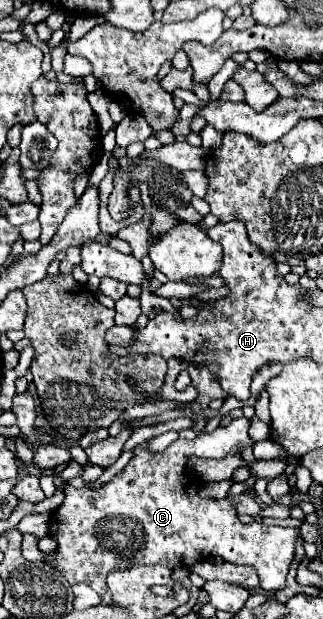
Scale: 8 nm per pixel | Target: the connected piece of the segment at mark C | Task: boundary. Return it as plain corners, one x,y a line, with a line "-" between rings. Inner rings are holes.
239,417
239,419
233,419
233,423
229,423
227,427
217,427
213,433
209,435
199,435
195,441
173,441
163,453
147,453
143,447
135,447
135,455
131,457
131,461
125,465
125,469
121,473
117,473
103,489
75,489
71,485
65,487
65,501
61,503
61,507
57,507
57,511
51,515
51,525
49,525
49,537
57,543
57,549
55,553
47,553
45,555
45,561
49,565
53,565
59,573
63,573
63,577
75,585
75,583
85,583
89,587
93,587
101,597
103,597
103,603
111,603
111,594
106,584
106,577
115,571
115,569
127,569
129,565
151,565
151,563
159,563
159,565
171,565
171,567
177,567
177,565
193,565
197,561
205,561
213,555
221,555
225,561
229,563
241,563
241,565
253,565
257,571
259,571
259,580
260,587
265,589
265,591
277,591
277,589
283,589
285,587
285,579
287,579
287,573
289,573
289,565
295,557
295,545
297,541
301,539
301,533
299,533
299,527
271,527
271,525
265,525
265,523
249,523
249,525
243,525
239,519
237,519
237,507
233,505
231,499
201,499
199,497
199,489
201,487
201,481
194,475
194,481
187,470
187,457
189,455
199,455
201,458
210,458
210,459
223,459
230,452
233,451
242,451
245,447
250,444
255,444
255,441
249,436
249,419
245,417
-
191,523
193,527
197,529
199,537
191,537

